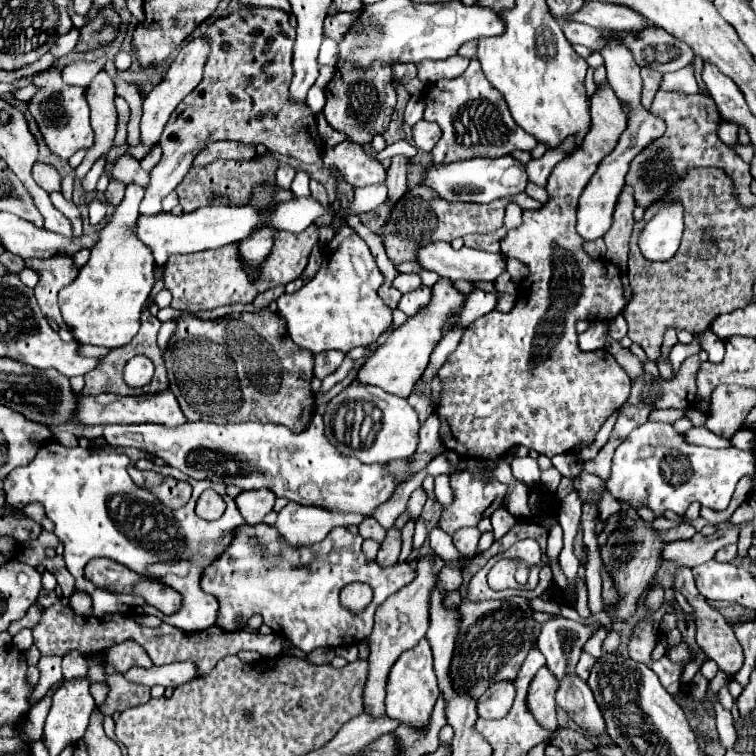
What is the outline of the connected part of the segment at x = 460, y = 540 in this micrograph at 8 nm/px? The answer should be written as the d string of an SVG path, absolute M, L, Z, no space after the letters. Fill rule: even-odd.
M460 528L460 532L456 532L456 536L452 536L454 546L468 558L464 562L454 562L458 568L464 568L470 562L470 556L476 552L478 538L480 538L480 530L478 528Z

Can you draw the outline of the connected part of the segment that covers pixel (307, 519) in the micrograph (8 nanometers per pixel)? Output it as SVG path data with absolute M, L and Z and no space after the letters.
M288 502L278 512L278 532L294 548L312 546L324 540L332 528L358 526L360 522L360 514L328 512L324 508L300 506L296 502Z

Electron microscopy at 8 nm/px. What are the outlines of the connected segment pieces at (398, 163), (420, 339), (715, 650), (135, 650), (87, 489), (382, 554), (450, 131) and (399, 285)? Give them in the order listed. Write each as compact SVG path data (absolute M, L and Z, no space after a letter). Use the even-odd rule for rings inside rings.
M394 156L388 168L388 176L386 176L386 184L390 186L390 208L394 208L396 200L400 200L400 196L404 196L408 192L406 188L406 158L404 156Z
M440 278L438 284L432 288L432 302L416 318L408 318L408 322L404 326L394 328L394 332L388 336L388 340L360 368L356 382L366 384L366 386L378 386L388 394L408 398L414 384L424 374L434 346L442 338L442 324L448 320L450 312L460 310L462 306L464 306L464 296L450 284L450 280Z
M680 570L680 572L676 574L676 578L674 578L674 586L676 586L676 590L680 590L680 592L686 596L688 604L694 608L696 626L698 626L698 632L696 632L696 642L698 642L698 646L706 652L706 656L710 656L710 658L718 664L718 668L720 668L722 672L728 672L728 676L734 676L734 674L742 668L742 664L744 664L744 652L742 652L740 642L736 640L734 632L732 632L732 628L728 626L726 618L724 618L716 608L712 608L712 606L706 602L704 596L700 596L700 592L698 592L696 586L694 586L694 576L692 576L690 570Z
M122 642L122 644L116 644L114 648L106 650L104 664L112 666L118 674L124 674L134 666L152 668L152 660L144 652L144 648L140 648L140 644L136 644L136 642Z
M46 442L38 456L22 468L14 468L6 480L4 480L4 492L6 492L6 502L14 508L24 508L28 502L42 502L46 516L56 524L56 532L60 542L64 544L64 560L66 566L70 570L70 574L76 580L76 592L86 592L92 598L92 614L96 618L104 618L106 614L124 614L124 616L142 616L142 614L152 614L158 616L164 624L176 626L184 632L196 632L196 630L206 630L210 626L216 624L216 616L218 616L218 602L216 596L206 594L200 588L200 576L204 574L204 568L216 560L216 556L222 556L224 548L228 548L228 544L232 544L232 536L236 534L236 528L240 528L246 520L240 516L234 498L230 498L224 490L222 484L214 484L212 480L192 480L184 474L180 474L178 470L170 468L170 466L156 466L150 460L138 460L136 468L140 470L154 470L162 476L174 476L180 480L186 480L192 484L192 498L186 506L178 508L178 510L170 510L166 508L150 490L140 488L132 482L132 478L126 472L128 466L128 456L114 450L112 446L104 446L104 448L64 448L58 442ZM204 488L212 488L216 490L224 502L226 502L226 512L222 518L208 522L196 516L194 512L194 504L198 500L198 496L204 492ZM92 558L110 558L114 562L124 564L126 568L140 572L144 578L154 580L154 582L162 582L170 588L174 588L176 592L180 592L182 596L182 606L178 612L174 612L172 616L162 614L158 608L152 608L142 596L134 596L134 594L118 594L118 592L110 592L106 588L100 588L96 584L92 584L86 576L84 576L84 568Z
M390 528L390 530L388 530L386 540L382 542L382 546L380 546L380 550L378 550L376 562L378 562L380 566L390 566L390 564L396 564L396 562L398 562L398 554L400 554L400 544L402 544L400 530Z
M472 58L468 70L462 76L430 84L424 94L424 102L424 120L434 120L442 128L442 138L432 150L434 164L448 164L476 156L498 158L514 150L530 152L536 146L536 140L516 126L508 106L504 104L504 96L492 88L492 84L488 84L476 58Z
M398 274L393 281L393 286L401 293L415 290L421 284L421 279L417 274Z

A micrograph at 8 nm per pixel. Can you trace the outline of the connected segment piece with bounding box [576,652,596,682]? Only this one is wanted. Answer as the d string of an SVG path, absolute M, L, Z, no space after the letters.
M582 652L582 656L580 656L580 662L578 662L578 666L576 666L576 674L586 682L588 680L588 674L590 674L590 670L592 670L592 666L594 666L594 658L590 656L590 654L586 654L586 652Z

